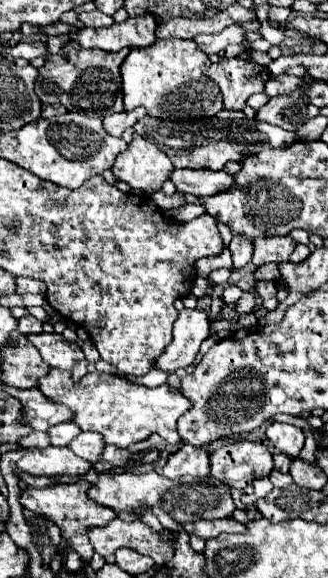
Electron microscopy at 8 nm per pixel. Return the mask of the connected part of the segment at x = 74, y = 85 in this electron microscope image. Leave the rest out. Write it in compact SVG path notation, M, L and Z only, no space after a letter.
M66 42L58 54L48 56L46 64L38 70L36 78L36 94L44 104L62 104L68 112L82 112L86 116L104 118L108 114L116 114L124 110L122 102L122 78L120 64L128 56L130 48L122 48L120 52L104 52L104 50L86 50L78 42Z

